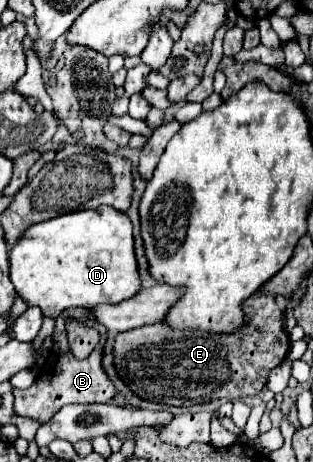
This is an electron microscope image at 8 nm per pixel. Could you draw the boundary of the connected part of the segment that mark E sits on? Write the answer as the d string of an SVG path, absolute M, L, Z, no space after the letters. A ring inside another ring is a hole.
M251 295L243 301L243 313L243 325L233 333L225 333L227 337L211 335L209 331L199 329L179 331L169 327L165 321L119 333L115 339L115 367L137 395L175 407L191 407L197 403L209 403L217 399L235 401L245 395L257 395L267 383L267 371L287 357L289 335L281 325L283 313L279 311L273 295Z

